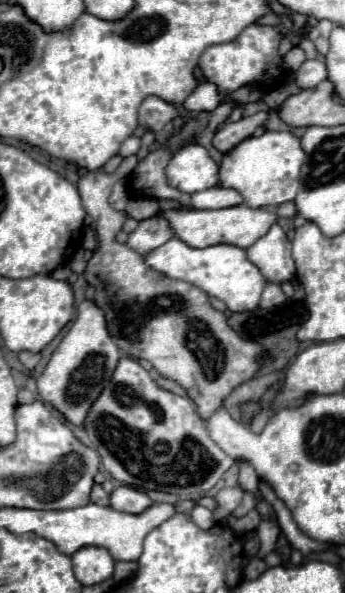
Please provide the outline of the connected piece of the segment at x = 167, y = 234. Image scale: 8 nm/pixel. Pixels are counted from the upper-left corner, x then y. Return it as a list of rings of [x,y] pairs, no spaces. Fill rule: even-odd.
[[[155,214],[151,218],[145,218],[139,222],[137,230],[129,234],[127,246],[139,252],[141,256],[147,256],[151,250],[163,246],[167,240],[175,236],[175,230],[171,228],[169,220],[163,214]]]

